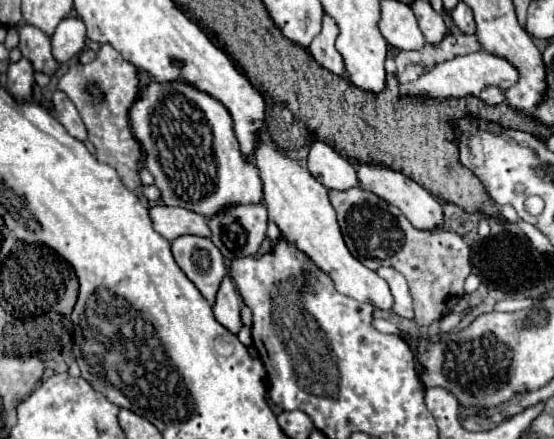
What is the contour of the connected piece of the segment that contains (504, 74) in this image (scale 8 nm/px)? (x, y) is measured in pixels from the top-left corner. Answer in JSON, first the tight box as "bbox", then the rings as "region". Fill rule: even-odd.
{"bbox":[401,50,517,98],"region":[[[479,50],[475,54],[467,54],[467,56],[459,56],[453,60],[447,60],[443,64],[437,64],[435,70],[431,70],[429,74],[417,78],[415,82],[403,84],[401,86],[401,94],[425,94],[431,98],[465,98],[469,94],[477,96],[483,88],[487,86],[499,86],[499,88],[511,88],[517,82],[517,68],[513,68],[513,64],[509,64],[509,60],[505,60],[503,56],[493,56],[485,50]]]}

